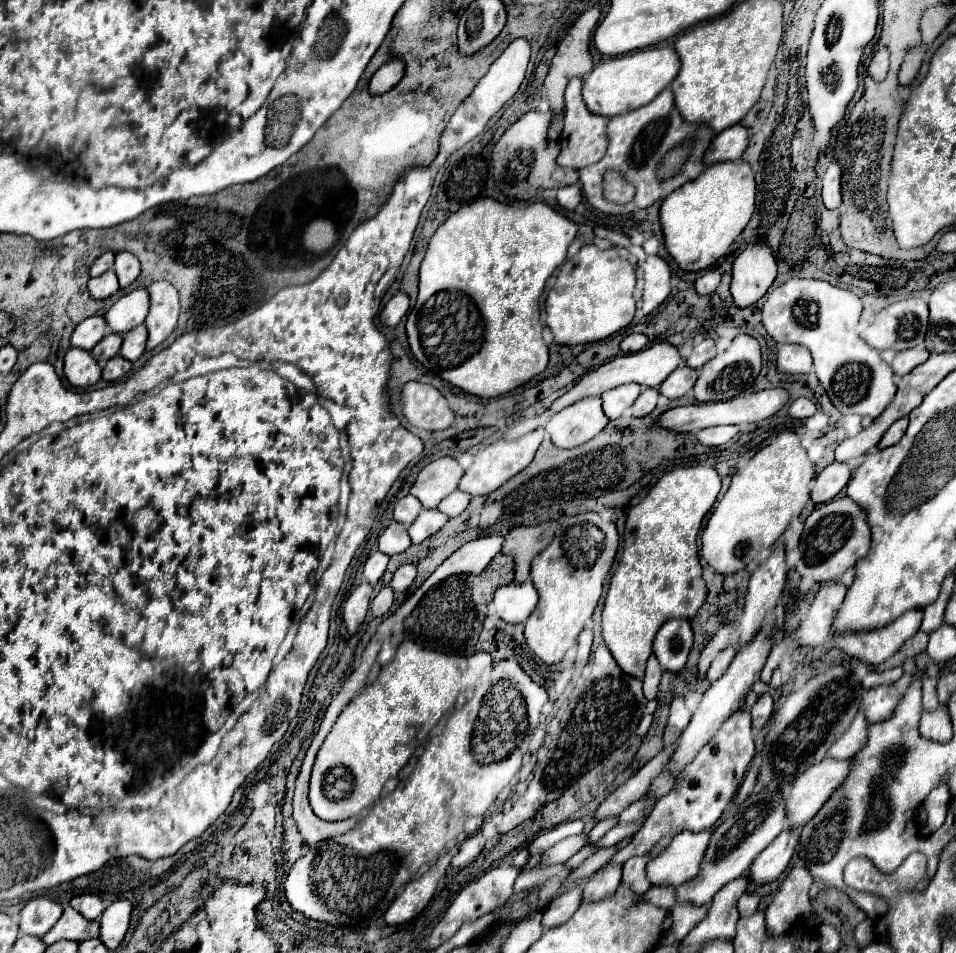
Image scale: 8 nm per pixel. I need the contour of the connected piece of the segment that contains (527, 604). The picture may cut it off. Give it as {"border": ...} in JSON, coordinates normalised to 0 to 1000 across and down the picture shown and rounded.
{"border":[[[555,611],[524,615],[514,632],[518,644],[532,655],[547,655],[562,636],[562,619]]]}

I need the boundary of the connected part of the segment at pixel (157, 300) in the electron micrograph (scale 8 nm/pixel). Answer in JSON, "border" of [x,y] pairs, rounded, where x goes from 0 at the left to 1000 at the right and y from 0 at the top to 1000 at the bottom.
{"border":[[[160,296],[154,306],[158,306],[158,323],[156,332],[152,336],[152,342],[156,346],[154,367],[160,367],[166,363],[183,344],[187,334],[187,306],[177,296]]]}

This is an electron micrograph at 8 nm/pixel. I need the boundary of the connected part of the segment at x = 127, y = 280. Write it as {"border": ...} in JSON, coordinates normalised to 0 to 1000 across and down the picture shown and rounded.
{"border":[[[124,264],[120,269],[120,288],[124,292],[124,300],[127,302],[133,302],[147,285],[147,279],[145,279],[145,273],[137,267],[137,264]]]}

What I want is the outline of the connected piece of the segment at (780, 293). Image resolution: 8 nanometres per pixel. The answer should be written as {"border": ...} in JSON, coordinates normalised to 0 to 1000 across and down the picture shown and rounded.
{"border":[[[827,292],[802,308],[796,327],[798,342],[811,359],[840,361],[848,367],[853,392],[880,434],[917,439],[932,424],[938,405],[936,392],[922,378],[919,367],[905,361],[894,348],[901,323],[901,315],[892,306],[873,302],[861,294]]]}

